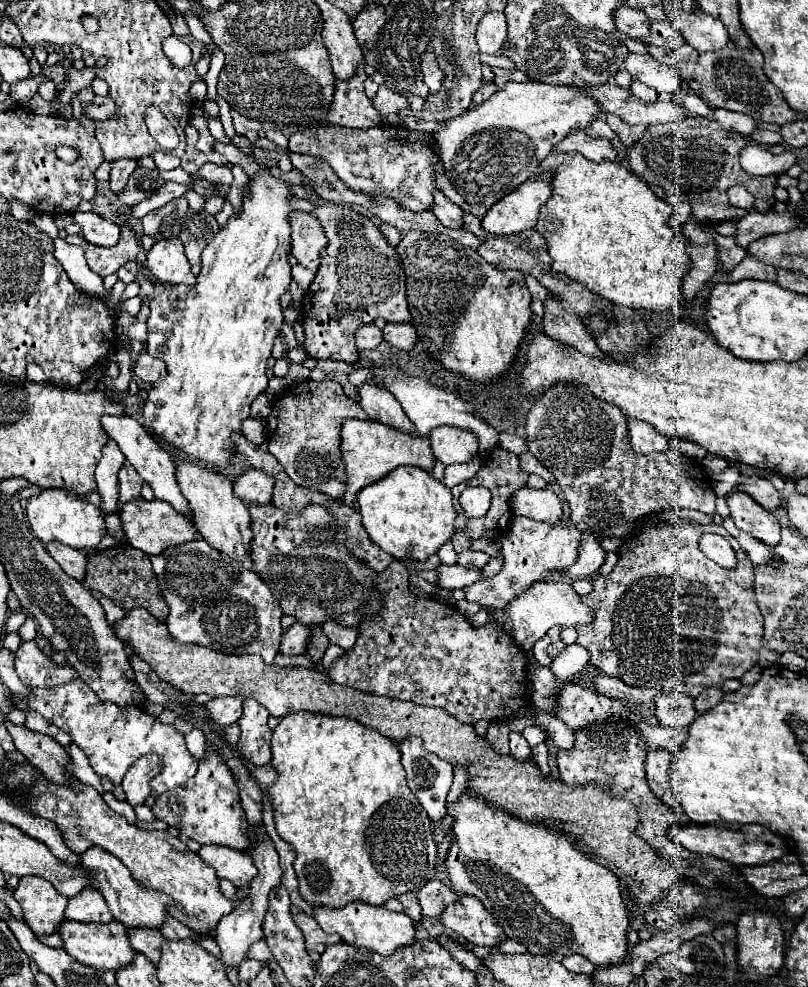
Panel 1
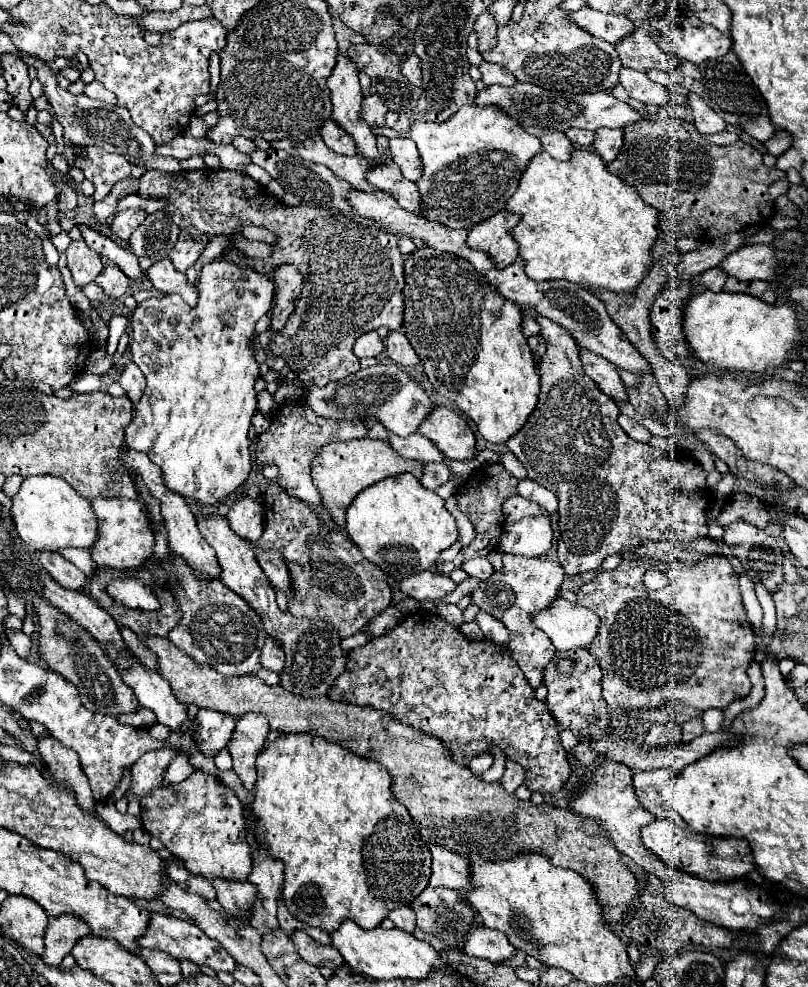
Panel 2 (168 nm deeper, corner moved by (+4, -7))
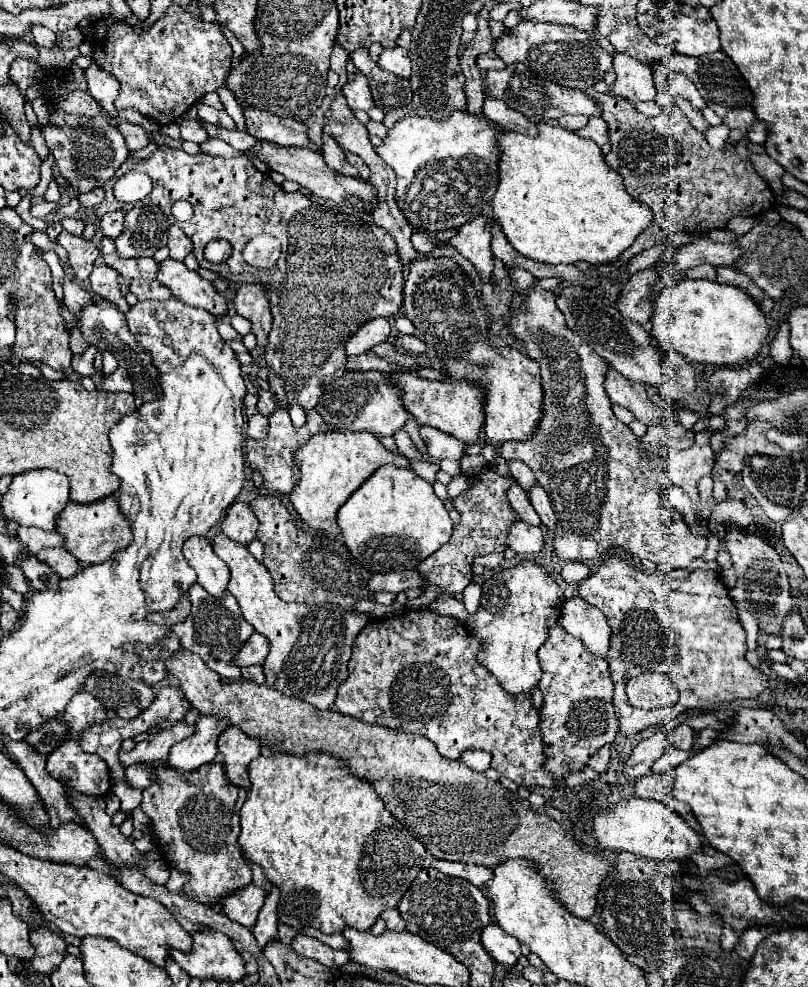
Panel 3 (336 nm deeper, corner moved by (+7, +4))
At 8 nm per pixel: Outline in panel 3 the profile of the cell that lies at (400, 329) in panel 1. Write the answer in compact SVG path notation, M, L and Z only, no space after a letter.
M399 333L397 337L395 337L395 341L393 341L397 347L401 347L401 349L405 349L407 353L413 353L413 355L419 355L419 353L425 353L425 343L419 339L419 337L415 337L415 335L403 335L403 333Z

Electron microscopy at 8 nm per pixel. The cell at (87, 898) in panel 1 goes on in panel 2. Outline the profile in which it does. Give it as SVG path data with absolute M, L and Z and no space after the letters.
M60 916L60 920L50 920L44 930L44 954L40 956L44 964L58 968L62 958L72 952L80 938L88 936L88 924L80 924L76 916Z

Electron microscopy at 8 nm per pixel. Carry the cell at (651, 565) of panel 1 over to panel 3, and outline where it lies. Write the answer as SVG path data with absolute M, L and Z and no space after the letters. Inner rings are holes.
M615 555L605 559L597 573L583 579L579 583L579 595L595 605L611 627L607 663L615 685L613 705L621 733L631 737L649 725L675 719L689 709L705 709L735 699L757 697L767 689L765 673L745 659L745 631L737 619L737 607L727 595L729 589L717 571L695 569L685 579L671 579L649 575L633 567L631 589L627 583L615 581L617 573L613 567L617 559ZM645 671L659 671L673 681L679 693L677 705L651 711L629 705L625 685Z

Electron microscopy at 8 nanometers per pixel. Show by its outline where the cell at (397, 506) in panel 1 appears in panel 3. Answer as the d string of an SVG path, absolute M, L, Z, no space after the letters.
M383 465L377 469L377 473L373 473L373 477L369 477L339 509L337 523L349 553L371 573L415 569L423 559L435 553L437 547L443 547L453 533L453 521L443 501L435 495L433 485L415 475L411 469L401 469L397 465Z

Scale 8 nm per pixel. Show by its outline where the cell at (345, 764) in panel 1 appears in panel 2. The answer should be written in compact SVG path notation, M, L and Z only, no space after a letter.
M280 736L278 740L270 742L268 748L264 748L258 758L256 758L256 772L258 772L258 780L254 786L254 804L252 804L252 814L258 818L254 834L256 840L260 840L260 844L268 850L268 856L274 860L282 860L284 862L284 902L286 908L292 912L292 916L308 926L316 926L320 930L326 930L326 934L332 934L344 920L354 920L356 924L360 924L360 928L364 930L372 930L376 928L394 908L400 906L410 906L410 902L428 886L430 880L430 850L428 844L424 844L424 840L420 838L416 826L412 824L412 818L408 816L408 810L396 802L396 798L390 792L392 786L392 778L388 776L388 772L384 772L384 768L380 768L380 764L370 762L370 760L362 760L360 756L352 756L352 752L344 752L344 748L336 748L336 744L328 744L326 740L314 738L314 736Z

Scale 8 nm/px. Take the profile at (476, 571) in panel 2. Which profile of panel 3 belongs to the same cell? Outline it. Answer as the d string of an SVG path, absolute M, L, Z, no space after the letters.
M499 553L481 555L481 557L475 557L475 561L473 561L473 563L479 563L479 565L483 565L483 567L493 569L493 567L499 567L499 565L503 563L503 555L499 555Z

